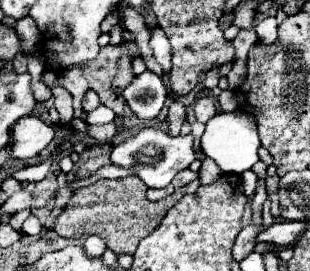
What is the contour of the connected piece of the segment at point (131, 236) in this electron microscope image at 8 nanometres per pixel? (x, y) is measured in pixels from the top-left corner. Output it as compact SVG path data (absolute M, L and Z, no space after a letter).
M138 177L100 179L90 187L80 187L74 191L70 203L58 215L54 223L54 231L60 237L68 237L68 239L88 239L90 235L100 235L116 255L120 253L132 255L138 243L160 225L166 211L174 207L186 193L194 193L198 187L200 187L200 179L196 177L190 185L178 189L174 195L162 201L148 201L146 185L142 185Z

